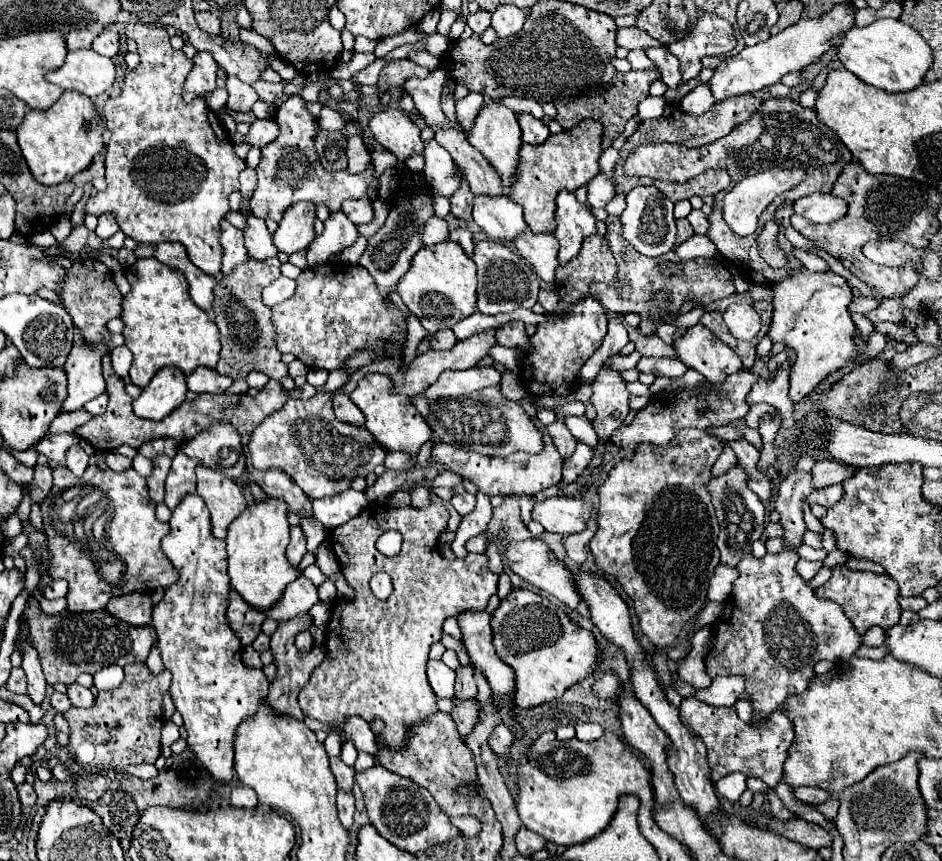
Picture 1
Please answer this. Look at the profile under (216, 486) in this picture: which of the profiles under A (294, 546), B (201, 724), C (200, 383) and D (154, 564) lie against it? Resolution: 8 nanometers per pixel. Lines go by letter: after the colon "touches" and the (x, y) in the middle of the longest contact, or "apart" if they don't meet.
A: apart
B: touches (209, 517)
C: apart
D: apart

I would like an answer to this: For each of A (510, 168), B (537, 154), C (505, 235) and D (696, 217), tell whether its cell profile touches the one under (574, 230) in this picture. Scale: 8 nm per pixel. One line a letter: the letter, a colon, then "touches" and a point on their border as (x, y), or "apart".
A: apart
B: touches (555, 205)
C: apart
D: apart

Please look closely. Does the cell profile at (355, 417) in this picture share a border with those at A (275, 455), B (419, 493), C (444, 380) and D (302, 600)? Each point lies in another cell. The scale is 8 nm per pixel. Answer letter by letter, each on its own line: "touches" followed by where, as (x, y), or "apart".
A: touches (341, 419)
B: apart
C: apart
D: apart

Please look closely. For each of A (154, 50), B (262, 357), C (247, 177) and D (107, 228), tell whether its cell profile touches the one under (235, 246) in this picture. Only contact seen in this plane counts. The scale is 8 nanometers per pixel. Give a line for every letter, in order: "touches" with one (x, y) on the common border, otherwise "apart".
A: touches (220, 246)
B: touches (234, 268)
C: apart
D: apart

